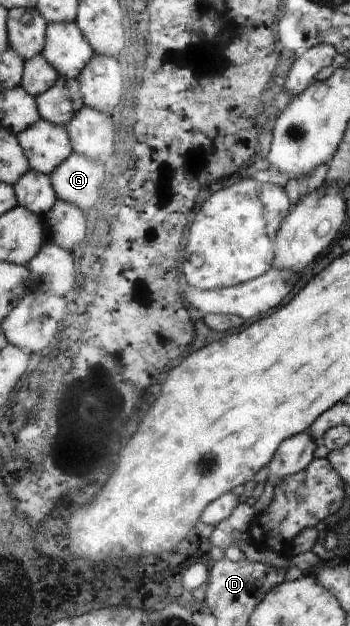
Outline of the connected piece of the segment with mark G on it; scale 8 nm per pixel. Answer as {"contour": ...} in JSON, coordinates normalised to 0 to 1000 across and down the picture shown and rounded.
{"contour":[[[209,246],[143,280],[149,296],[169,319],[254,337],[306,280],[303,262],[260,256],[237,248]]]}

